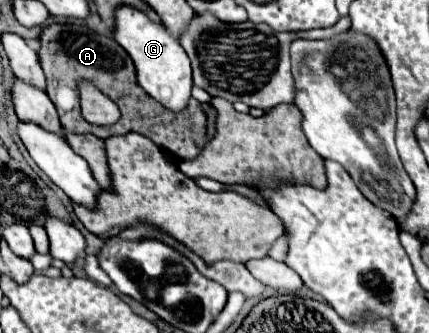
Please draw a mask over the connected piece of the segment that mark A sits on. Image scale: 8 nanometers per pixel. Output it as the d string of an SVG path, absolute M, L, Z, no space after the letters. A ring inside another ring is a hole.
M55 23L49 25L41 33L41 49L39 49L41 67L47 75L47 95L57 107L59 121L63 129L75 135L93 133L101 139L113 137L113 135L125 135L129 131L137 131L145 137L151 137L163 151L179 157L179 159L195 159L201 151L207 139L215 137L215 121L217 111L209 103L199 103L191 99L187 111L183 113L171 113L159 101L155 101L151 95L143 93L143 87L137 83L135 65L127 51L115 43L111 35L99 35L93 33L85 23ZM79 81L93 83L103 95L113 99L121 109L121 119L115 125L109 127L97 127L83 119L81 105L79 105Z

